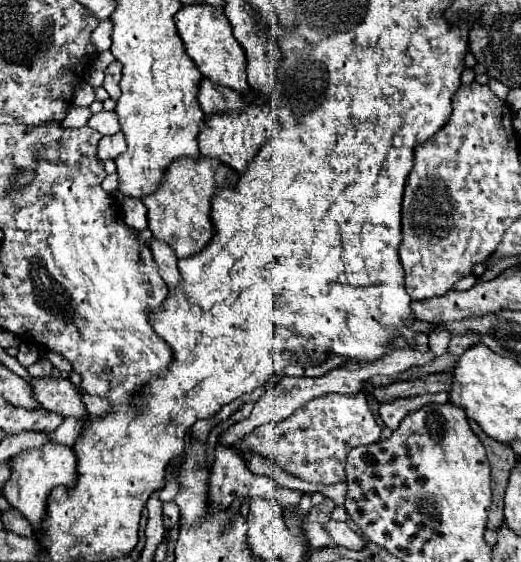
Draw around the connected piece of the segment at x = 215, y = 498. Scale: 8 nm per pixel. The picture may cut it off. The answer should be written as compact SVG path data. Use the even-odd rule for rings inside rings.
M220 440L214 446L214 466L212 466L212 476L210 476L210 504L214 508L224 508L230 506L234 500L244 500L246 496L266 496L266 498L274 498L280 502L280 506L292 506L296 502L300 502L302 492L298 490L288 490L278 486L270 476L256 476L248 470L242 454L234 448L234 446L226 446Z

